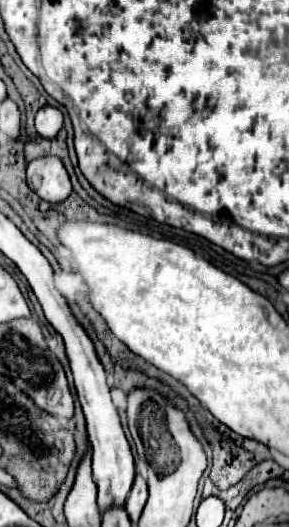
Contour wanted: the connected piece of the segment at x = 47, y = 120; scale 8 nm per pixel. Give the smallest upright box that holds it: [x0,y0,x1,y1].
[36,106,64,138]

